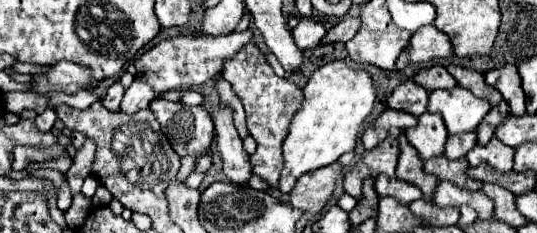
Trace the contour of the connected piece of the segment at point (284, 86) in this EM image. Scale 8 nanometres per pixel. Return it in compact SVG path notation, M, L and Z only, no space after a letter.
M247 44L239 56L225 62L221 76L233 86L233 92L241 98L247 114L247 128L249 134L257 142L257 152L251 156L251 168L257 176L261 176L273 190L279 188L279 176L283 170L283 154L281 144L289 134L293 116L303 106L303 90L285 80L279 78L273 68L265 62L263 52L255 44Z

